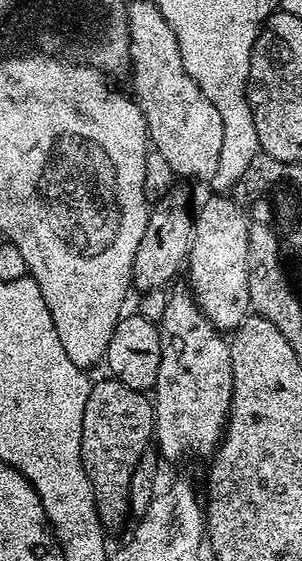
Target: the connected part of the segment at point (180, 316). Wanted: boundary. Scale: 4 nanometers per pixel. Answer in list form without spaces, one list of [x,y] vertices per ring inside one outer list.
[[[182,288],[167,295],[164,318],[157,325],[160,362],[152,389],[152,440],[155,445],[158,443],[156,451],[163,461],[182,460],[190,454],[209,457],[226,431],[232,398],[232,362],[227,337],[199,310],[193,295]]]

